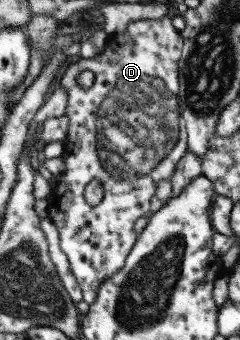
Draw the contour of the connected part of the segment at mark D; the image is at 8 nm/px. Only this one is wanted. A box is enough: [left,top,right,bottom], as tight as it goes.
[47,16,186,305]

